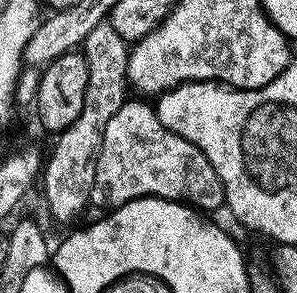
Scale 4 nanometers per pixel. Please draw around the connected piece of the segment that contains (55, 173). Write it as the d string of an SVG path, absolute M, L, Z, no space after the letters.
M110 21L93 28L92 34L84 40L81 53L89 64L89 92L85 96L85 108L77 124L58 135L51 158L46 159L45 171L41 176L41 190L47 197L47 206L59 222L75 222L91 206L91 197L97 184L97 164L101 160L101 148L105 144L105 128L113 121L113 116L129 100L129 60L132 47L123 39Z

